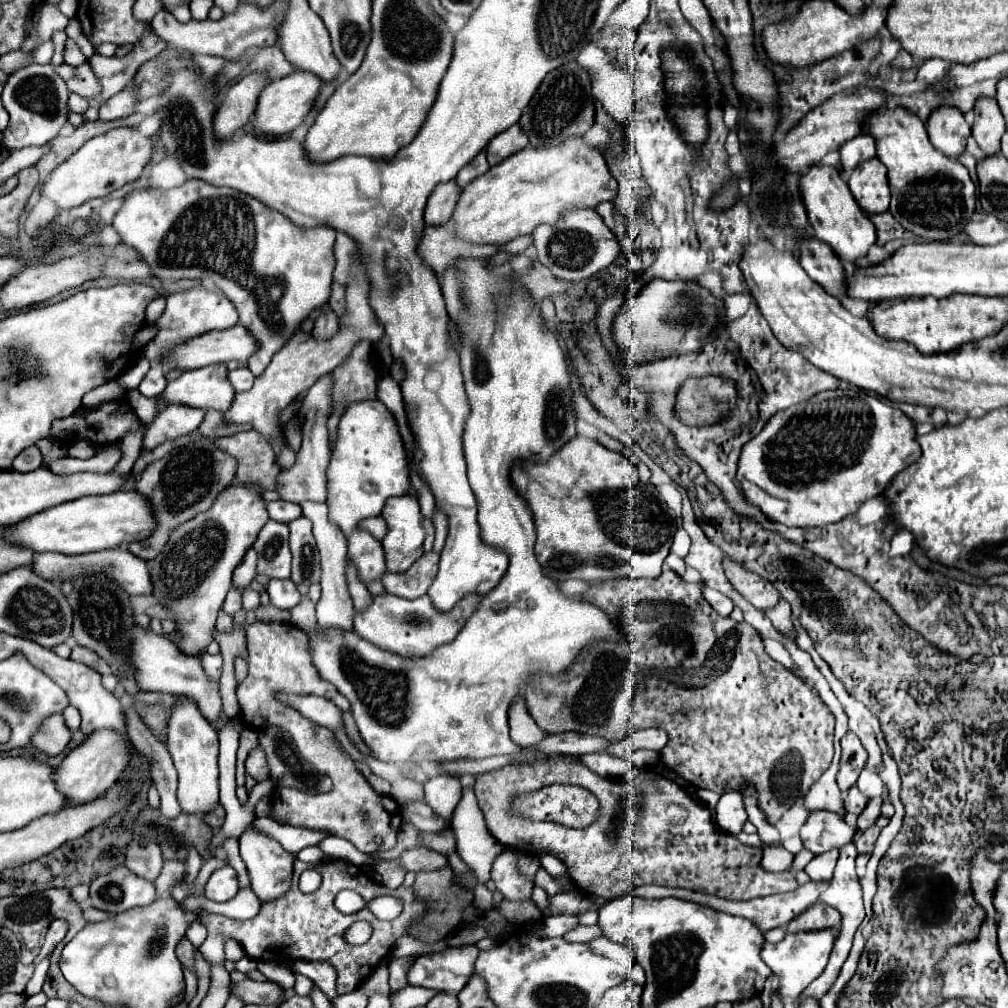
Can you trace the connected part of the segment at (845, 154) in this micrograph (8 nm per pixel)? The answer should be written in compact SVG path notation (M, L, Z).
M867 134L855 136L853 140L845 142L839 148L839 154L841 154L841 164L843 164L843 176L849 176L851 170L857 168L857 164L863 164L865 160L869 160L877 154L875 138L867 136Z

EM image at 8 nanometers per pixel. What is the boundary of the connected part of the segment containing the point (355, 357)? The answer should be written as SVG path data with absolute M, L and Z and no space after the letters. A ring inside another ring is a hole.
M361 340L355 344L343 364L333 370L333 408L337 402L345 402L345 408L357 400L373 400L377 396L377 370L371 364L371 344Z

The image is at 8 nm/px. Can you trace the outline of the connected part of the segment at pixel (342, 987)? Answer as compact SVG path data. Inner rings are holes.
M295 860L291 888L283 896L261 904L261 910L255 918L233 920L233 918L227 918L227 916L205 912L201 916L201 924L207 928L207 938L205 938L205 942L201 944L199 950L201 950L201 954L205 956L207 962L223 964L223 960L225 960L225 954L223 954L225 940L233 938L245 948L247 956L255 958L255 960L285 962L285 954L287 954L289 960L327 960L337 970L337 992L351 992L365 978L369 978L369 972L377 968L375 964L379 964L391 952L393 942L423 912L425 912L425 908L413 896L411 888L399 886L397 890L389 890L387 886L373 882L361 868L357 868L351 862L327 860L327 862L319 862L319 864L305 864L301 860ZM305 868L315 868L323 876L321 886L313 894L303 894L297 888L299 874ZM343 888L351 888L351 890L359 892L363 898L377 898L377 896L385 896L385 894L399 896L403 900L403 912L395 920L379 920L371 914L369 908L363 908L355 914L343 914L335 908L335 896ZM355 920L369 920L371 926L373 926L373 936L371 936L369 942L365 942L365 946L349 946L343 940L343 930L349 928Z

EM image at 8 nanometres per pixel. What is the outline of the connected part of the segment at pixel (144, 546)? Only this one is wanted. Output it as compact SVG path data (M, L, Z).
M195 440L193 444L175 448L165 458L153 462L139 478L137 492L145 496L151 504L151 510L155 514L155 530L149 538L141 542L131 542L129 552L143 560L155 560L159 552L163 550L165 542L169 540L169 534L183 522L195 518L197 514L205 512L213 500L233 482L235 472L235 460L231 456L225 456L225 452L217 450L211 440Z

